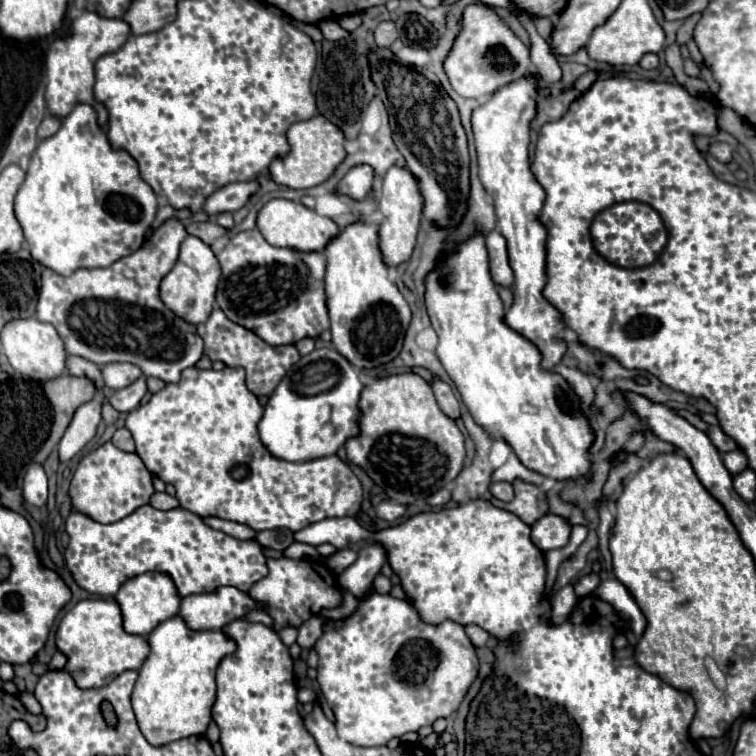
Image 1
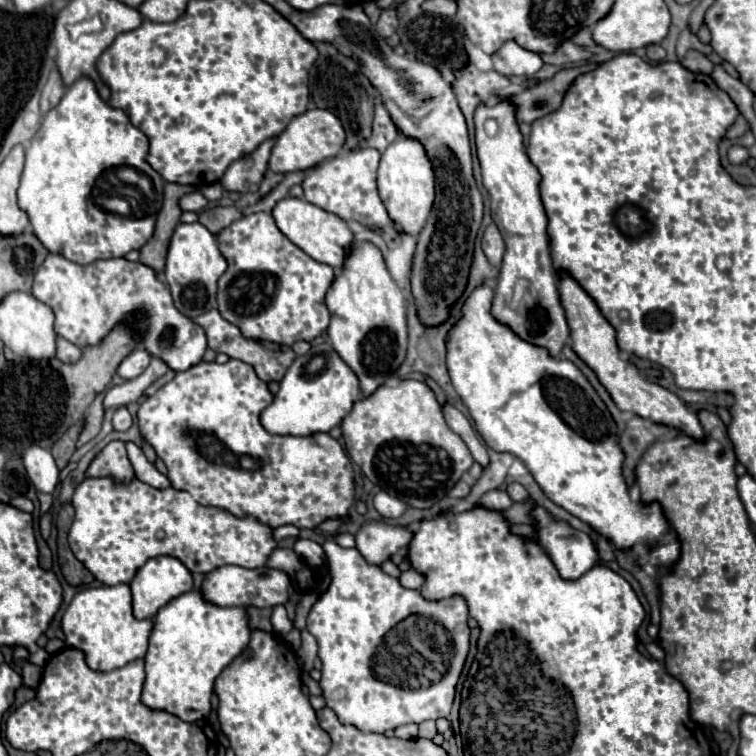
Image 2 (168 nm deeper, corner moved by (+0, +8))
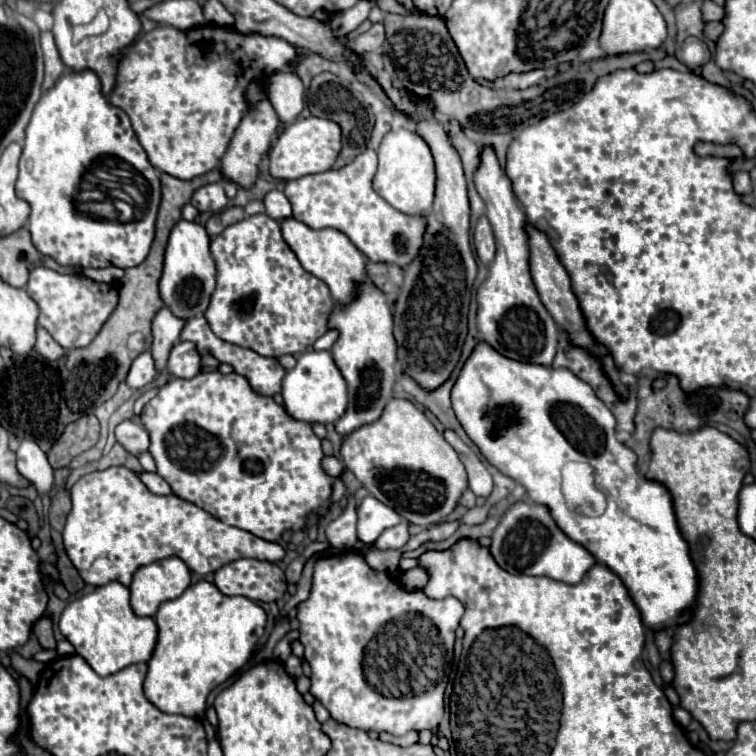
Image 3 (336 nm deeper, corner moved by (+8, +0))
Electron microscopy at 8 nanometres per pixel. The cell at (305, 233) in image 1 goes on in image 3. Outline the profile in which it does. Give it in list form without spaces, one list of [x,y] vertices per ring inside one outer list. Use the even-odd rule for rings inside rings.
[[[293,217],[281,221],[281,233],[283,233],[285,243],[297,255],[303,269],[315,275],[317,279],[325,281],[337,303],[347,303],[353,299],[355,287],[367,279],[367,271],[365,271],[365,259],[361,251],[357,251],[357,247],[349,243],[347,235],[341,235],[341,231],[333,231],[333,229],[315,231]]]

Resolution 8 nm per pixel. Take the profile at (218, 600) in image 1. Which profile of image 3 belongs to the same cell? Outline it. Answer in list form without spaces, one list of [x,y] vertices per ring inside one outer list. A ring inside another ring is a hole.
[[[239,559],[217,569],[213,585],[227,597],[241,595],[257,603],[279,601],[287,589],[283,569],[257,559]]]

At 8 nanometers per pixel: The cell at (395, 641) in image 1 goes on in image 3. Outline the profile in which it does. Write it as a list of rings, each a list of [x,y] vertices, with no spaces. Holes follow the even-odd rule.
[[[355,551],[341,557],[321,557],[315,563],[311,595],[297,607],[299,641],[305,647],[305,661],[313,669],[311,695],[323,703],[335,721],[347,727],[377,733],[387,731],[391,735],[421,729],[435,731],[443,719],[443,691],[453,659],[455,629],[463,611],[461,601],[455,597],[435,601],[423,591],[403,591],[395,577],[371,569],[363,555]],[[423,665],[431,665],[431,677],[423,671]]]

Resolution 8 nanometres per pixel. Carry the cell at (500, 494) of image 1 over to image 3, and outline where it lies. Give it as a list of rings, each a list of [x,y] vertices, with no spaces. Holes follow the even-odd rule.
[[[517,501],[513,503],[507,513],[503,515],[501,523],[497,525],[499,531],[493,531],[491,555],[495,561],[507,569],[509,573],[525,573],[525,575],[545,575],[555,581],[563,583],[579,583],[589,567],[595,565],[595,557],[579,543],[571,541],[551,519],[549,509],[537,503]],[[537,545],[543,545],[541,553],[537,555]],[[507,565],[507,567],[505,567]]]

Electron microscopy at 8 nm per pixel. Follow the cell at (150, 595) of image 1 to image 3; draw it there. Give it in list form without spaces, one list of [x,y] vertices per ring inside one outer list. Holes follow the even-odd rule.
[[[177,557],[139,567],[129,587],[131,609],[139,617],[153,617],[163,601],[177,599],[189,585],[191,573]]]

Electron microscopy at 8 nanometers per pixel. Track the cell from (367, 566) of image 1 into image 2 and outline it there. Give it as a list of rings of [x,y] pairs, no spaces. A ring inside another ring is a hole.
[[[365,521],[355,535],[357,551],[373,565],[381,565],[401,547],[409,545],[413,531],[401,525],[389,525],[383,521]]]

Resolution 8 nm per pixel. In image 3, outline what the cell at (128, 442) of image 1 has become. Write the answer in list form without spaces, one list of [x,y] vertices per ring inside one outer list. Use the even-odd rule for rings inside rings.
[[[139,471],[135,473],[141,483],[155,495],[171,495],[171,487],[165,483],[165,479],[161,479],[157,473],[147,473],[147,471]]]

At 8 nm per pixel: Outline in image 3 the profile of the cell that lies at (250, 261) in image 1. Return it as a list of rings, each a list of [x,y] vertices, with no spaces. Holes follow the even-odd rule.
[[[269,215],[245,217],[243,221],[229,225],[211,241],[211,255],[217,265],[217,289],[211,295],[205,319],[209,321],[209,327],[215,335],[259,355],[281,357],[285,353],[303,353],[321,335],[327,333],[327,319],[335,301],[329,293],[329,287],[301,267],[295,253],[281,237],[279,221],[271,219]]]

